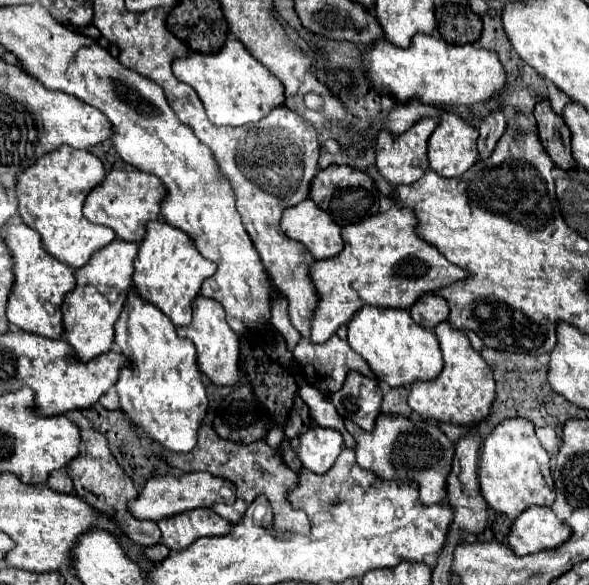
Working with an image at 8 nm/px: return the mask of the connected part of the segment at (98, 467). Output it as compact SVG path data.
M81 429L81 453L69 463L67 473L73 479L77 495L83 501L91 503L97 511L111 515L131 541L135 541L141 547L151 547L161 541L161 531L155 521L141 521L141 519L133 517L131 511L127 509L127 503L137 497L137 489L133 487L133 481L123 473L123 469L117 465L115 457L109 451L107 439L99 431Z

